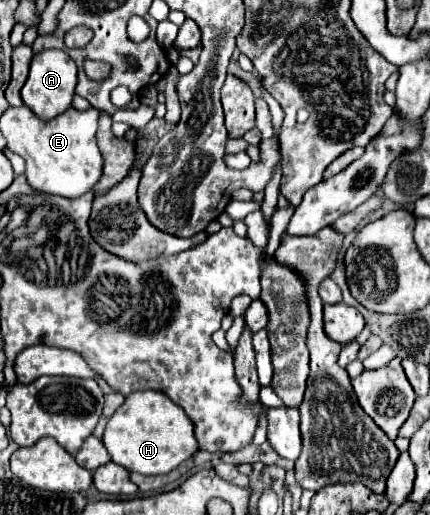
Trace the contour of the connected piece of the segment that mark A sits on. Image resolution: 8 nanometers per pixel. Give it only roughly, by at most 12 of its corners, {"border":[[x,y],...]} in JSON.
{"border":[[65,50],[33,56],[23,102],[43,120],[71,108],[77,66]]}

